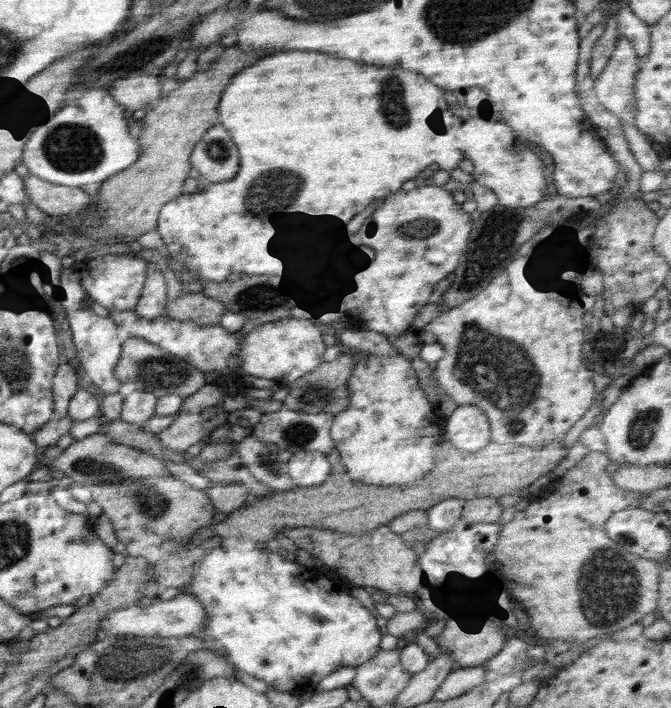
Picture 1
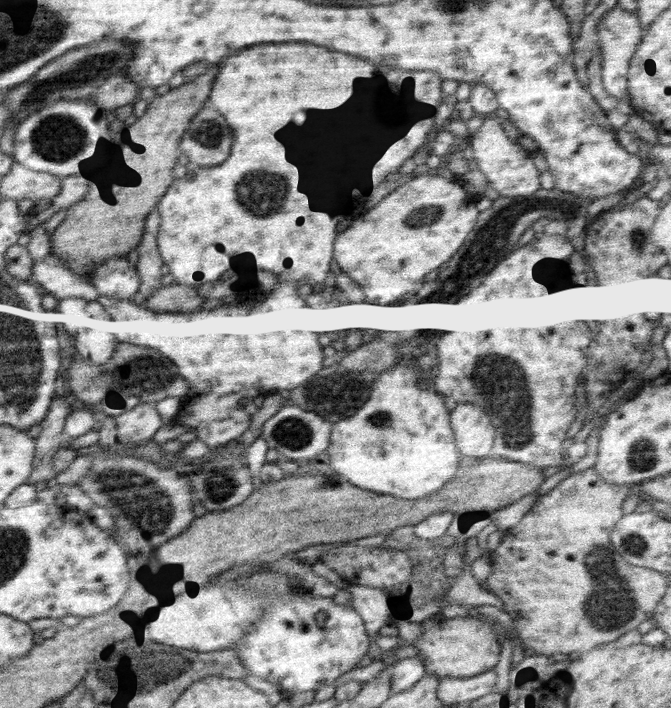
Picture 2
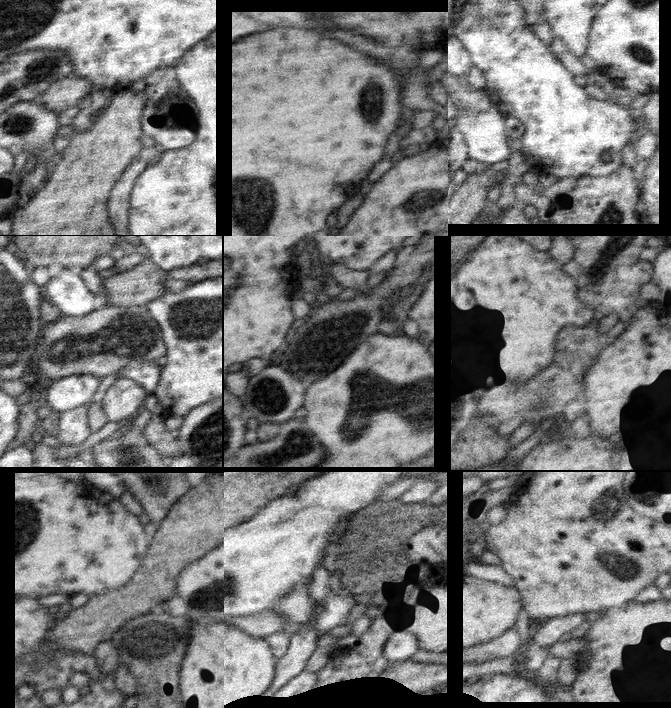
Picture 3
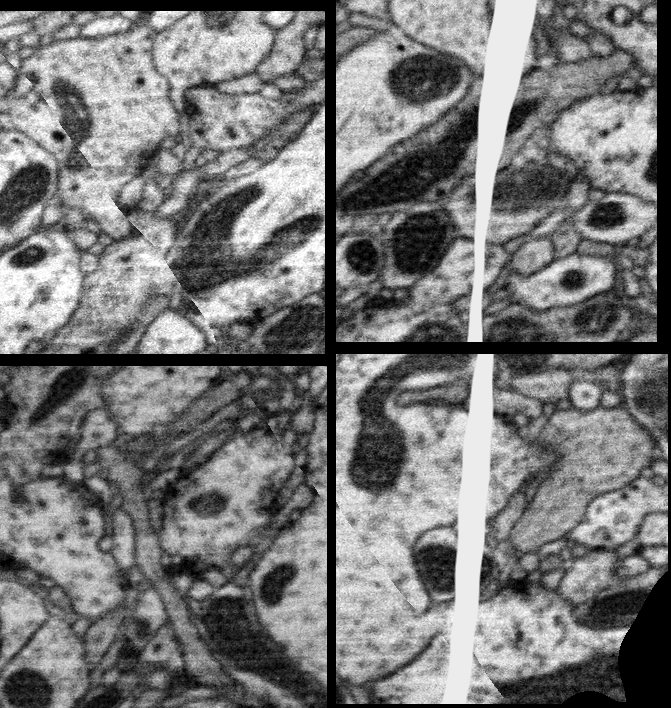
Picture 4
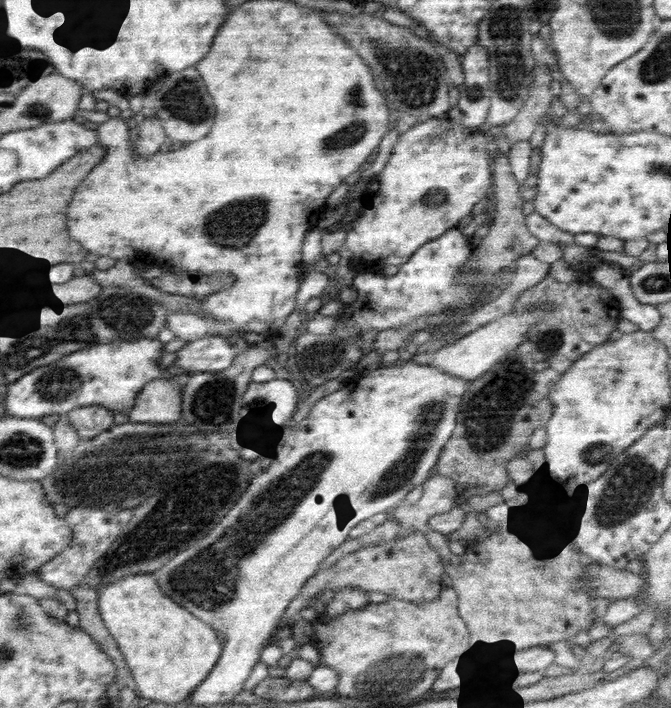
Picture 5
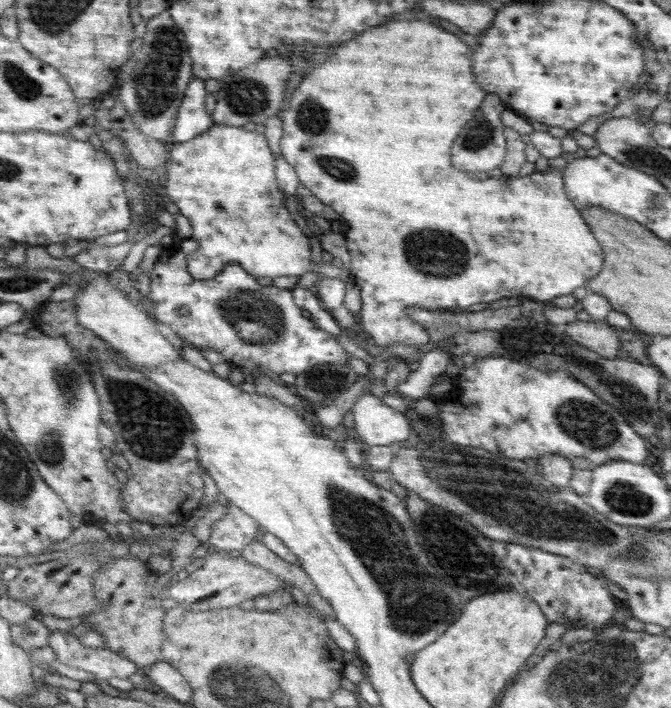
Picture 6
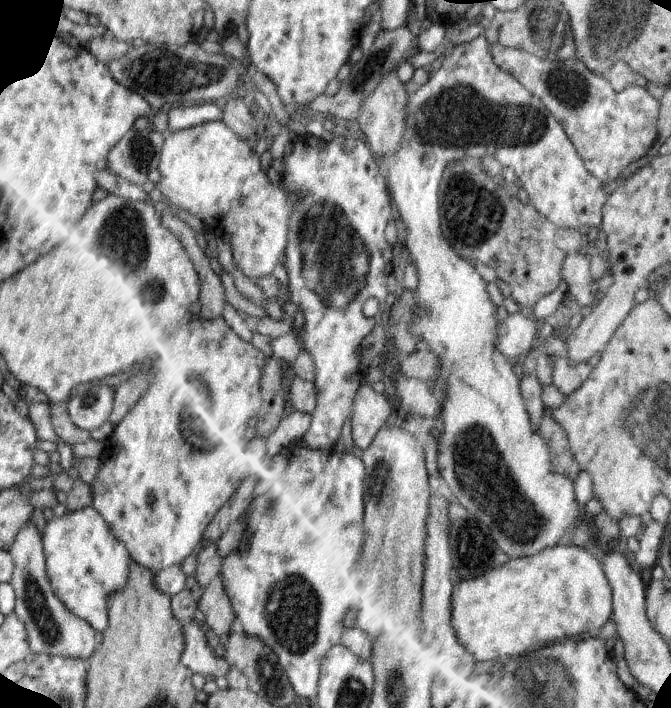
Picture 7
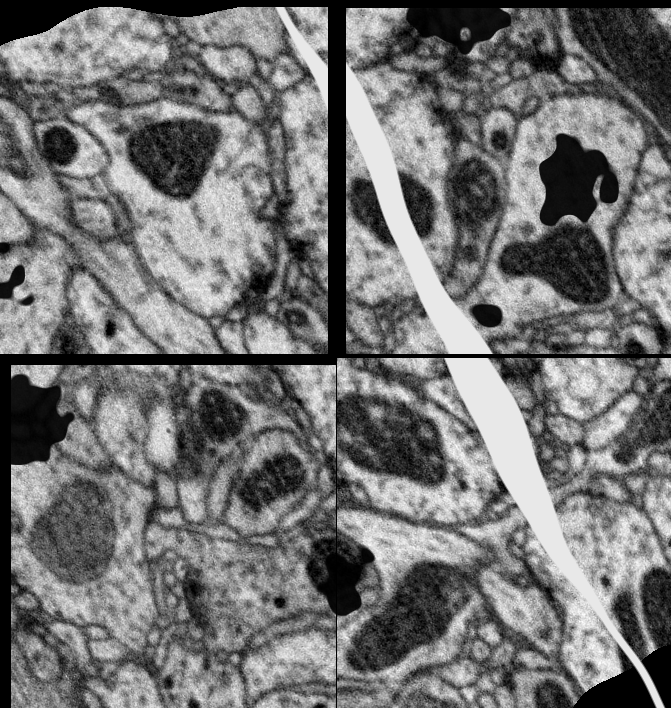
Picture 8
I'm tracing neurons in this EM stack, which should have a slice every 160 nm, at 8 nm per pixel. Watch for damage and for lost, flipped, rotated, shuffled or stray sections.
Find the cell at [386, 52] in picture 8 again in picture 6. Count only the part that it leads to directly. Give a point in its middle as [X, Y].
[588, 182]

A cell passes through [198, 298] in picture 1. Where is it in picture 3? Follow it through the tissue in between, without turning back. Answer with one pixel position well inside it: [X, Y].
[137, 287]

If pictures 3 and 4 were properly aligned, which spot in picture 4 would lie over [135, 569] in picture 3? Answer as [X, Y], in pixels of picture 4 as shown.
[561, 110]

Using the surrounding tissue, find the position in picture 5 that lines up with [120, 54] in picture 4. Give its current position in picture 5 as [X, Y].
[502, 633]

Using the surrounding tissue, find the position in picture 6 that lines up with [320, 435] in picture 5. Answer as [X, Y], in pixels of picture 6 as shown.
[323, 456]

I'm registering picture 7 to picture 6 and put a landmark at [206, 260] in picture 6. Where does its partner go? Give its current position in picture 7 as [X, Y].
[300, 192]

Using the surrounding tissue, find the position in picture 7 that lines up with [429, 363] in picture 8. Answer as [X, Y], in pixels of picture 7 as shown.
[254, 270]

